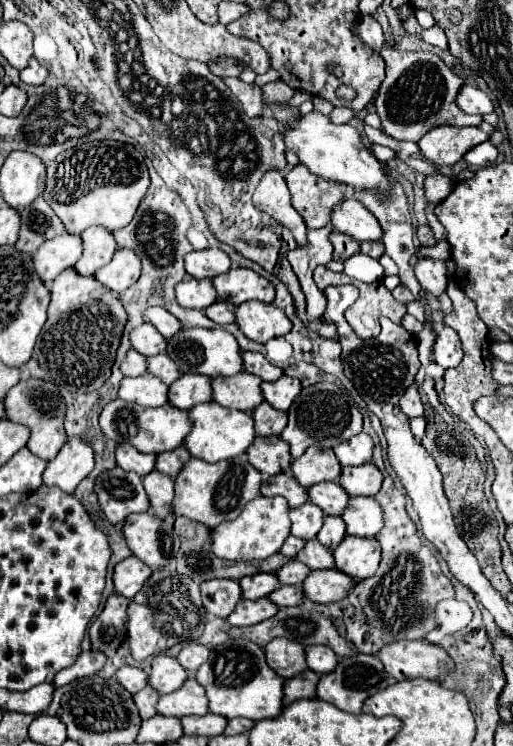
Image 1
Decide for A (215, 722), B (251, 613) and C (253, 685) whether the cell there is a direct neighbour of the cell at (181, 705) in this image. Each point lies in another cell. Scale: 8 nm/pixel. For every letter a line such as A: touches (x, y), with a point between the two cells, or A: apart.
A: touches (194, 714)
B: apart
C: touches (204, 691)

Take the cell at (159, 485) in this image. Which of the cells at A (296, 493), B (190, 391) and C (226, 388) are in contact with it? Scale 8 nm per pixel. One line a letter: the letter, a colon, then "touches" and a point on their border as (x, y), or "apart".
A: apart
B: apart
C: apart

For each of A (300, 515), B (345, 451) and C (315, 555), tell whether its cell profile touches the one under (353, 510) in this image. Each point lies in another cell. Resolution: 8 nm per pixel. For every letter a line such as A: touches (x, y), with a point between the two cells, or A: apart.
A: apart
B: apart
C: apart

